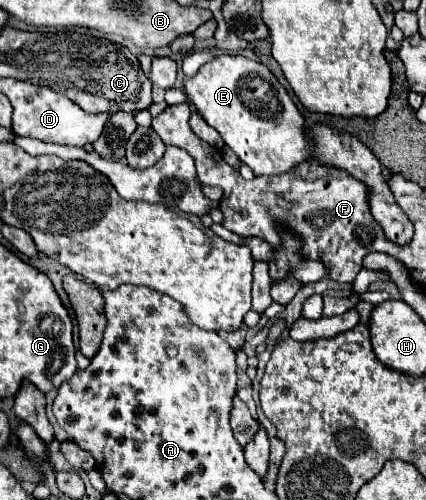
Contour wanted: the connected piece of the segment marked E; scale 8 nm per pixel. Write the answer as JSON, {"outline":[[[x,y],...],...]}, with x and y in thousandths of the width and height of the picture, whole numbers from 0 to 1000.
{"outline":[[[521,108],[479,128],[455,152],[437,152],[427,160],[427,180],[455,208],[460,224],[521,272],[531,292],[540,292],[559,308],[559,316],[592,336],[601,352],[667,348],[704,324],[732,324],[732,288],[723,288],[718,280],[714,236],[700,224],[695,208],[681,200],[671,176],[643,156],[643,148],[620,128],[573,116],[563,108]]]}

